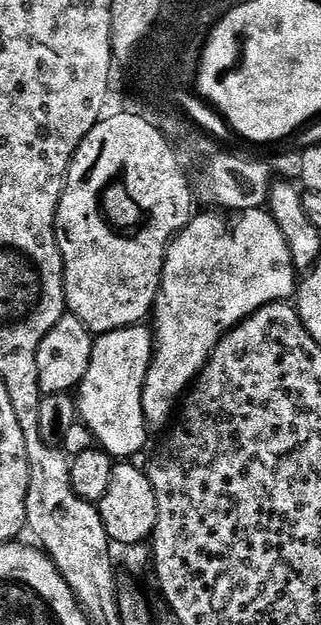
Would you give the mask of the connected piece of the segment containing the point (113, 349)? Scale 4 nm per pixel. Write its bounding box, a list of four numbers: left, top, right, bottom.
[76,324,154,459]

